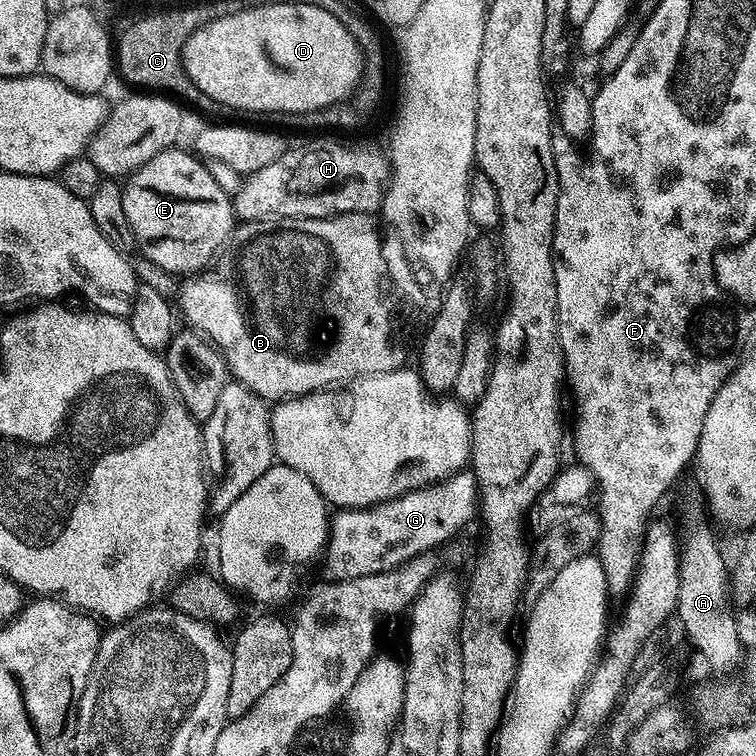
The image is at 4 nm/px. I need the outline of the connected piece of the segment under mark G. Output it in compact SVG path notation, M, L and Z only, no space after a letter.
M470 470L455 472L438 484L419 488L414 492L388 500L384 504L376 504L373 508L349 508L340 510L331 517L328 529L326 555L322 565L328 571L327 579L349 580L350 578L366 578L374 574L389 572L420 556L424 551L434 550L441 544L446 544L459 537L460 531L478 516L478 497L480 487L476 485L476 476Z

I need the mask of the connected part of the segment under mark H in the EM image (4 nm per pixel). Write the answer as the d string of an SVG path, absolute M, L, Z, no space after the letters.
M308 138L305 144L300 144L297 148L285 147L281 151L278 158L274 158L274 162L270 162L270 166L262 166L262 170L254 170L244 176L244 185L238 190L238 194L232 197L232 210L235 219L240 222L247 222L249 220L270 220L282 218L318 218L319 220L327 220L330 216L341 216L347 212L367 212L369 214L376 214L381 211L384 203L384 192L388 187L390 179L390 160L380 148L371 148L368 144L343 144L343 139L340 138Z

